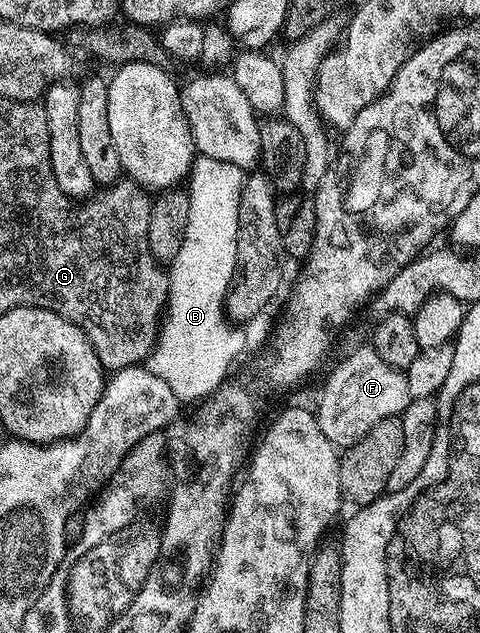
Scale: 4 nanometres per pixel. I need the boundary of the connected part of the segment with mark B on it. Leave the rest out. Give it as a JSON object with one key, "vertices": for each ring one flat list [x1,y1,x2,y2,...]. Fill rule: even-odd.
{"vertices":[[198,155,193,161,193,171,187,177,187,191,189,193,189,201,191,202,191,214,187,214,187,230,183,234,183,246,179,246,179,254,175,256,168,265,167,275,169,277,169,298,167,307,163,313,163,319,159,325,157,334,157,344,153,348,147,361,147,367,151,374,155,374,159,378,163,378,163,382,167,382,167,386,171,386,171,394,175,394,178,401,197,400,204,401,213,395,222,384,226,383,229,367,233,364,233,359,241,352,241,347,245,344,245,336,240,327,234,326,227,319,225,314,225,295,229,292,229,283,233,281,233,271,237,268,237,230,240,228,239,222,239,198,241,191,245,185,246,169,235,166,231,162,219,162,219,158,207,158]]}

